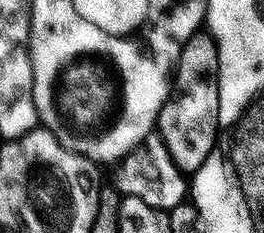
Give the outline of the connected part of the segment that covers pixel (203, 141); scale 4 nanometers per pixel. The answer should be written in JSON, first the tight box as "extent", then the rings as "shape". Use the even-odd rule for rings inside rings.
{"extent":[157,32,219,172],"shape":[[[196,32],[183,44],[173,70],[173,90],[159,113],[157,133],[175,167],[194,172],[214,148],[219,124],[219,57],[208,33]]]}

